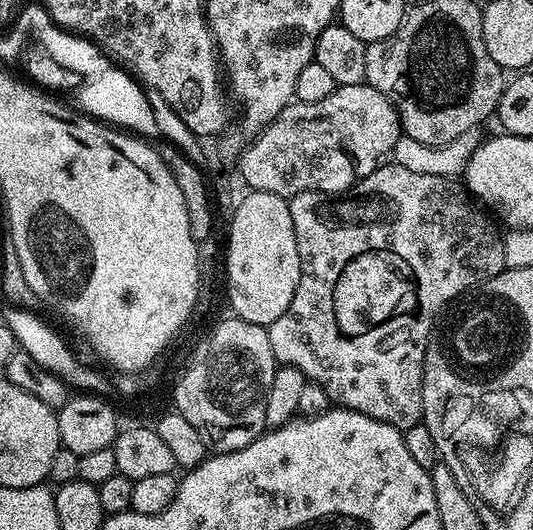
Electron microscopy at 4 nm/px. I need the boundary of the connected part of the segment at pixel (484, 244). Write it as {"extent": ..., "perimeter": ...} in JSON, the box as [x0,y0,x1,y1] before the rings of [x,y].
{"extent":[266,164,506,432],"perimeter":[[[381,164],[376,167],[374,172],[370,172],[370,176],[353,182],[349,190],[345,190],[342,194],[323,194],[317,190],[298,192],[288,203],[290,220],[294,220],[294,236],[300,253],[300,283],[294,292],[294,300],[290,300],[290,308],[286,308],[286,312],[282,316],[278,316],[278,320],[274,320],[266,327],[270,336],[270,348],[274,352],[277,363],[281,366],[298,368],[309,382],[318,383],[326,391],[329,403],[345,410],[362,412],[374,420],[382,420],[394,428],[398,428],[402,432],[421,425],[424,417],[422,408],[424,350],[422,343],[433,329],[438,315],[449,304],[455,303],[465,291],[471,290],[480,282],[498,276],[506,269],[504,239],[501,231],[496,231],[497,223],[473,201],[463,185],[455,186],[456,184],[453,179],[443,178],[437,174],[422,176],[422,172],[410,172],[407,168],[395,164]]]}

